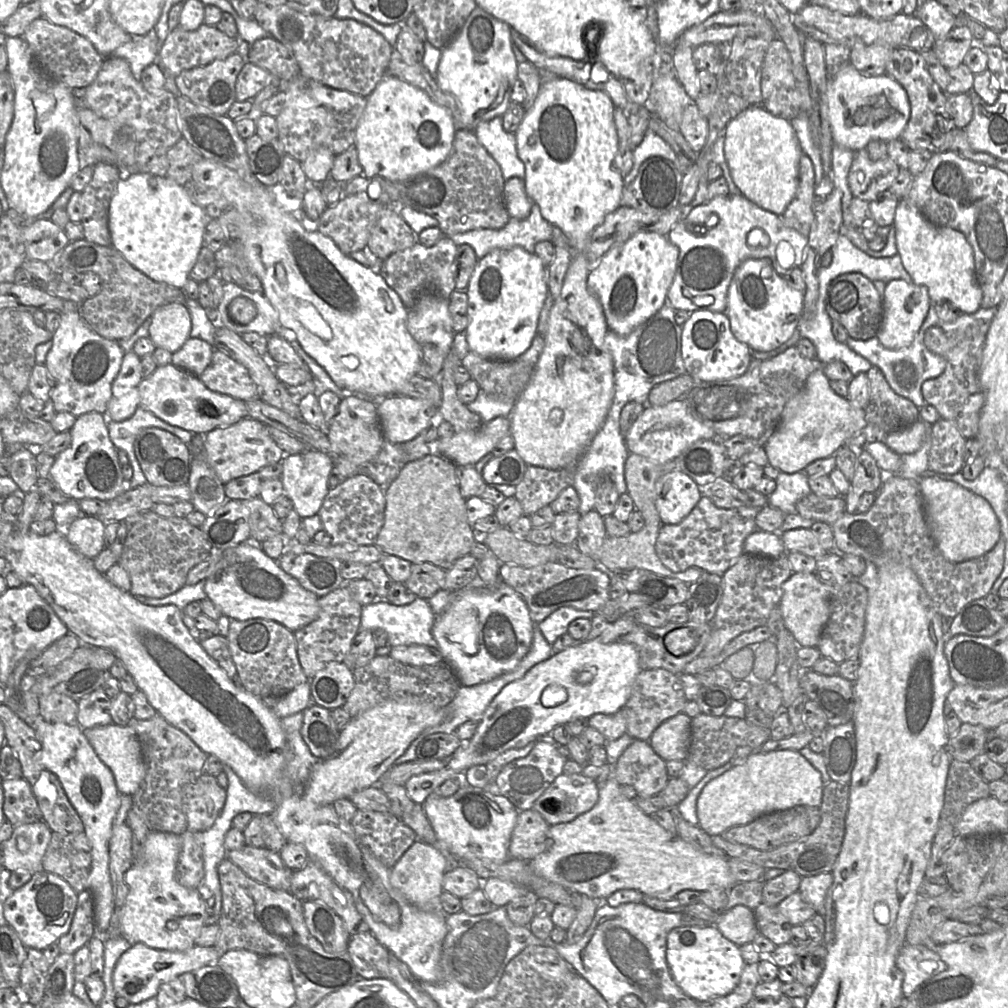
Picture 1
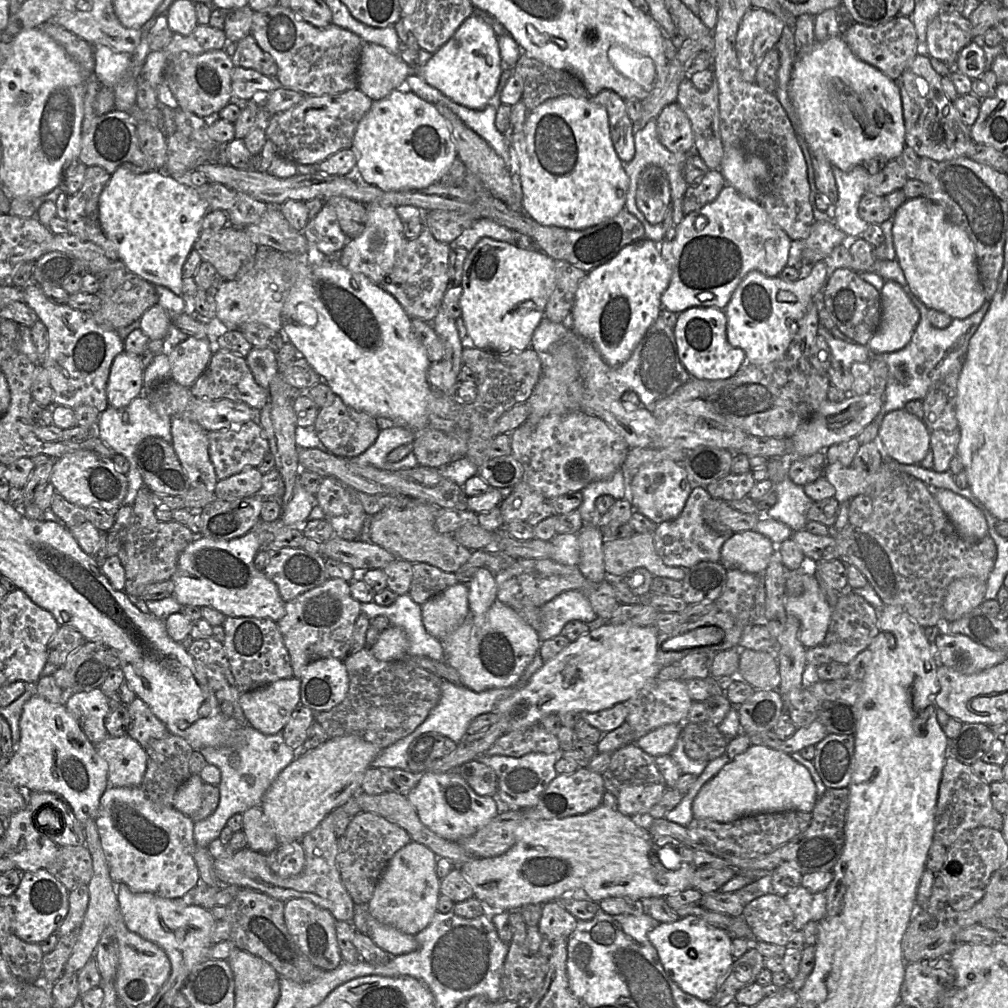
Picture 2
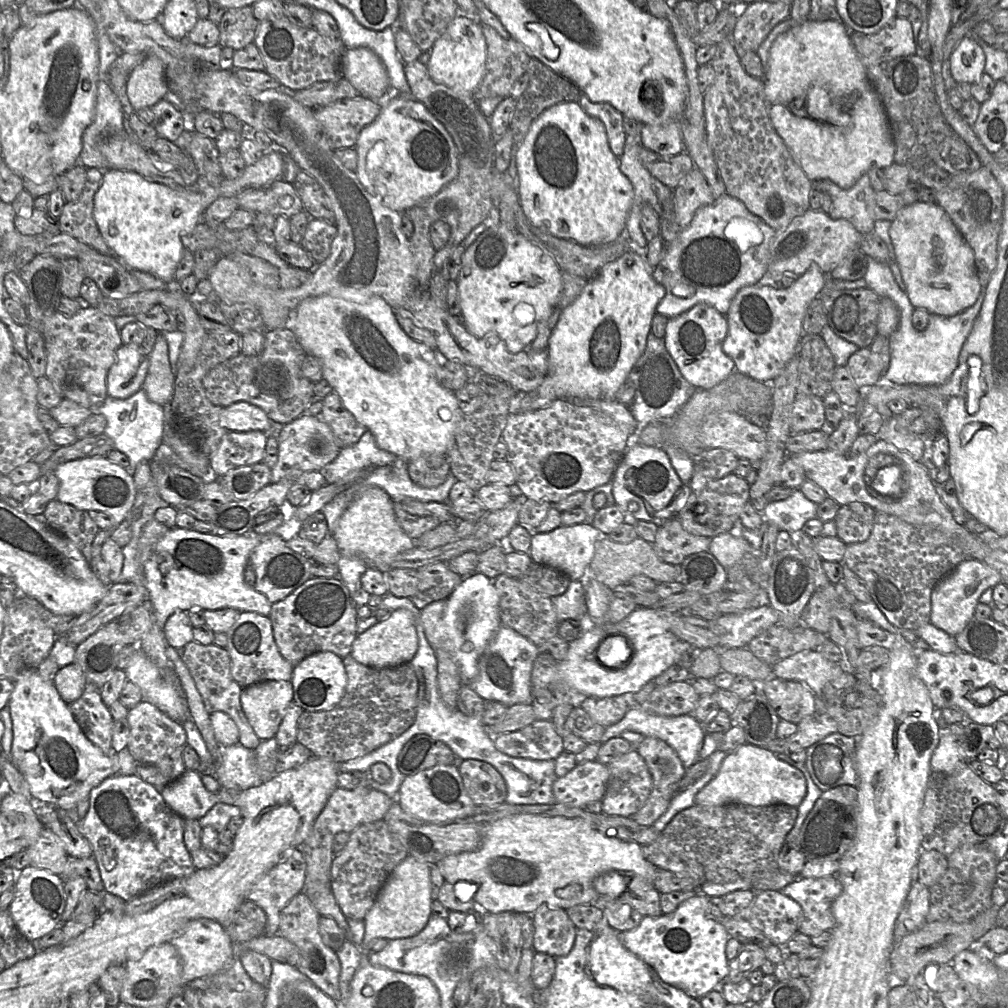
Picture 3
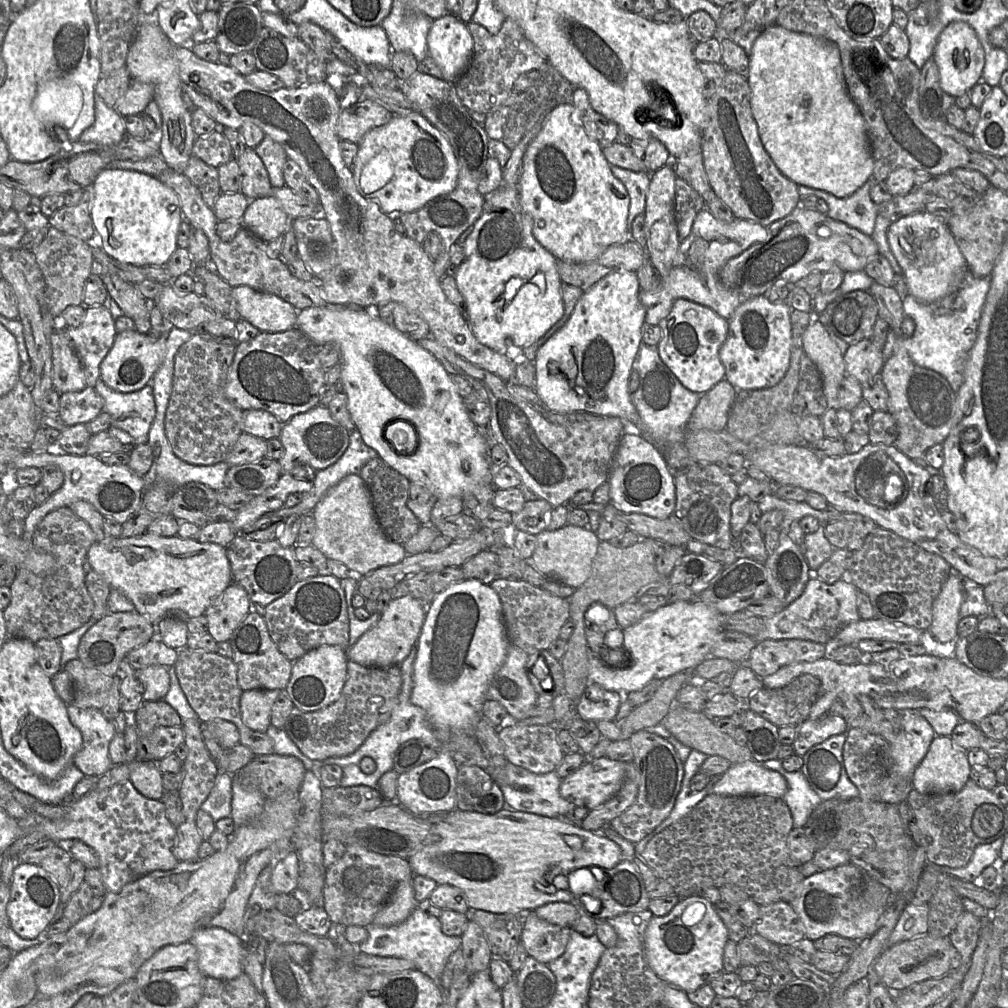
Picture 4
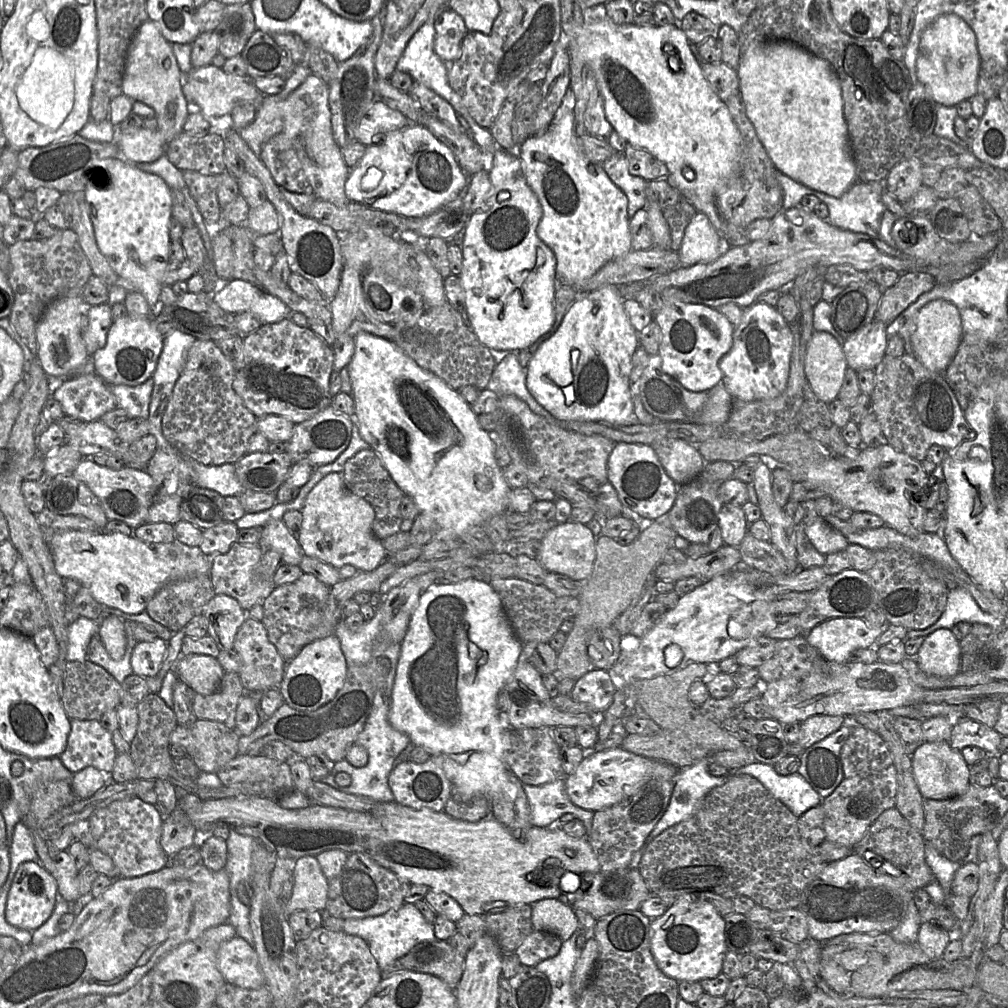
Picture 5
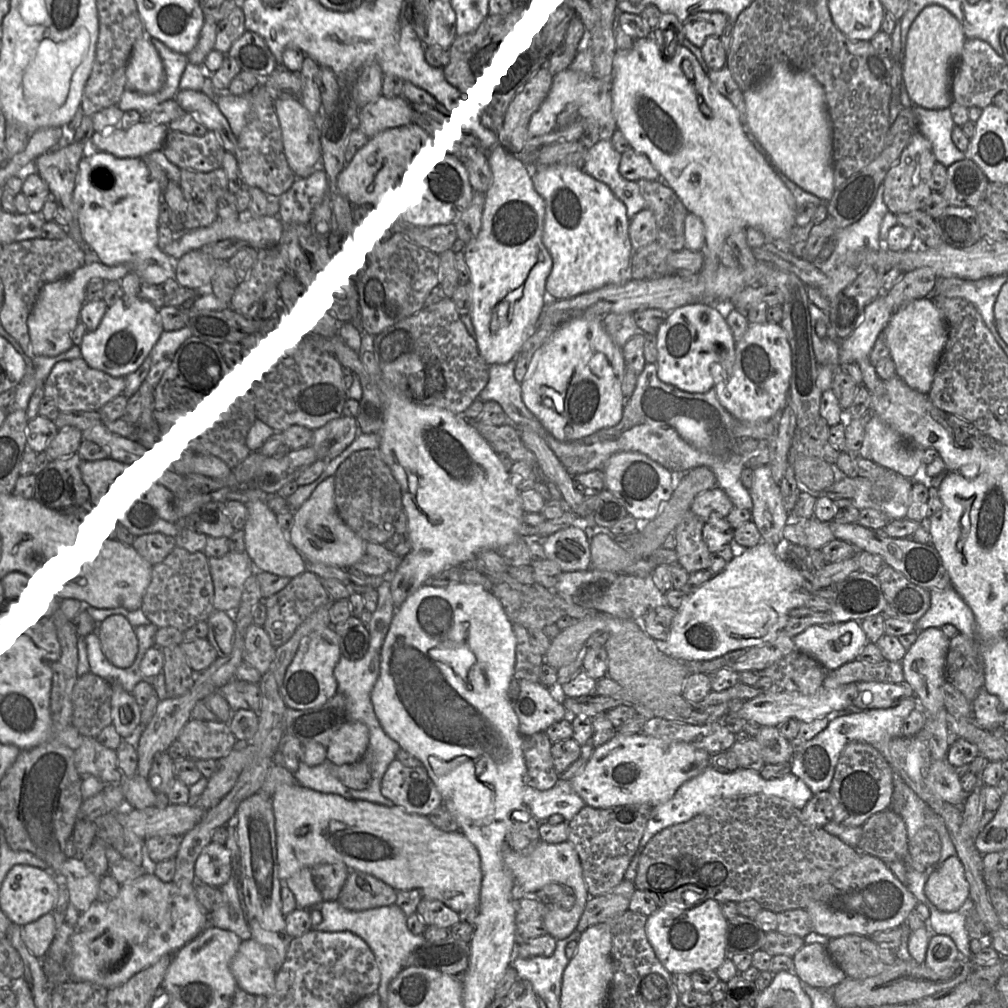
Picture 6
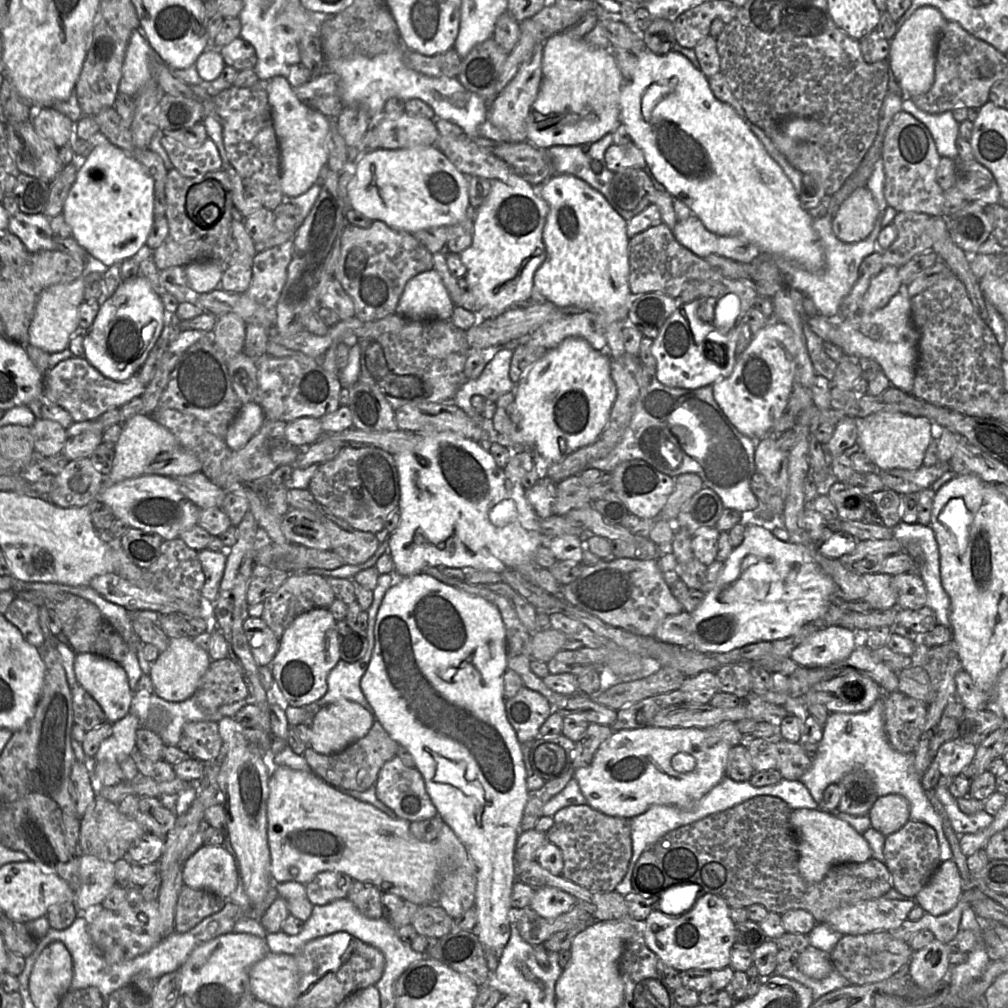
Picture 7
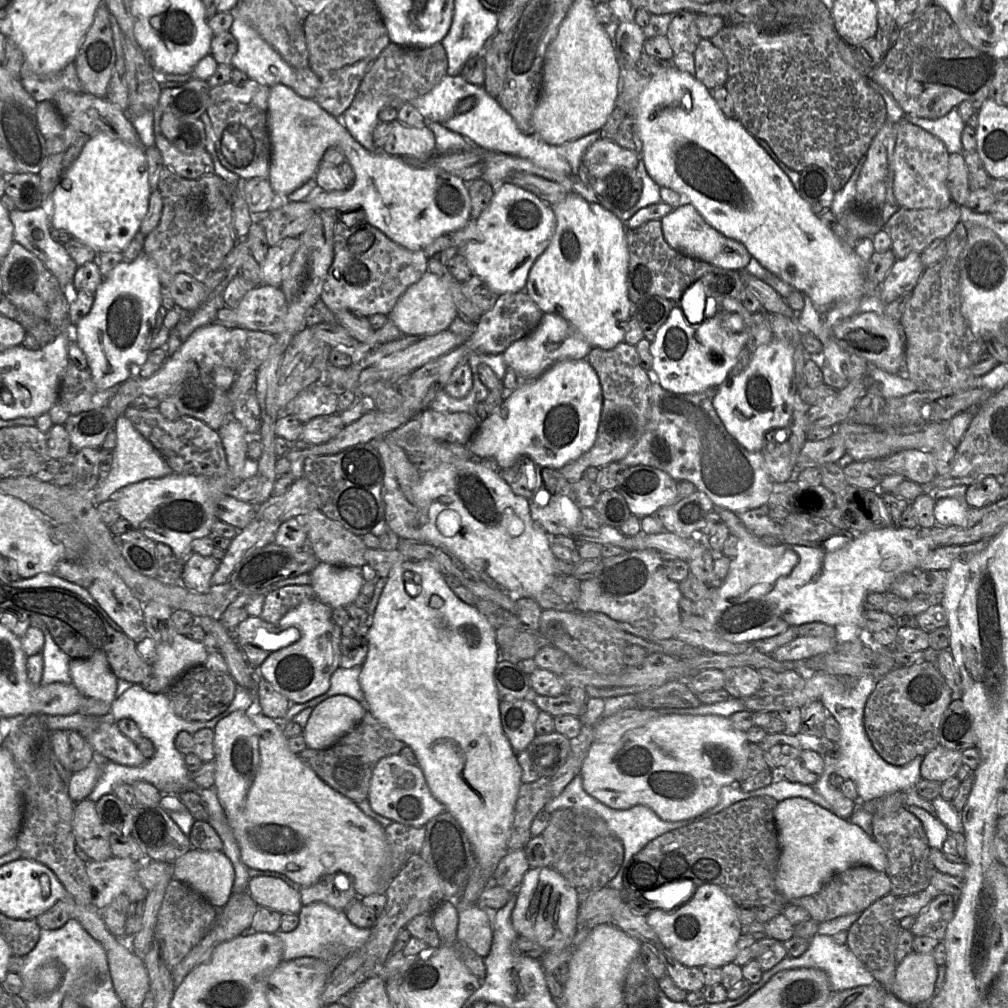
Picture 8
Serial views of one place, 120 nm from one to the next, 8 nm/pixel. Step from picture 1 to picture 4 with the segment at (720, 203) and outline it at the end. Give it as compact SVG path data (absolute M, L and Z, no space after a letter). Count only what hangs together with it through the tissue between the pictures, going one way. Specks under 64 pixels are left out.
M708 209L700 211L694 220L689 236L680 243L678 254L667 278L661 280L660 284L653 290L640 290L639 300L646 309L646 324L659 325L659 323L670 314L674 302L678 299L687 299L708 307L720 317L729 321L743 300L737 292L733 292L723 286L719 273L731 259L739 256L752 245L764 242L767 235L768 229L758 223L743 219L735 219L732 223L724 223L716 219Z

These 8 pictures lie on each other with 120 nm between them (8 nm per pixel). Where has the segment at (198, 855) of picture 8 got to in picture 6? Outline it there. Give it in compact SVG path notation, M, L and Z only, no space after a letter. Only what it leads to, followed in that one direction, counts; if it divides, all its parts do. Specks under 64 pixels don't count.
M210 842L197 857L194 874L199 883L221 887L232 875L230 851L225 845Z

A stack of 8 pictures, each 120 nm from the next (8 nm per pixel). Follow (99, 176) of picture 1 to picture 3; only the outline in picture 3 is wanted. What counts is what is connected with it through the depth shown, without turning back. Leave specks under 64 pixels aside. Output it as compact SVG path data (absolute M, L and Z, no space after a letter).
M88 168L86 182L80 197L66 202L58 217L59 230L87 244L101 254L118 256L104 241L93 217L94 196L100 187L103 170Z

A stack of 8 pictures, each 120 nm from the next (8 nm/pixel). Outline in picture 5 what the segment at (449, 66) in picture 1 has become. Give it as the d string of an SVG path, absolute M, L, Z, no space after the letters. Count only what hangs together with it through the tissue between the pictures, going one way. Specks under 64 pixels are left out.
M448 6L434 14L434 51L442 61L452 63L459 58L467 33L463 18Z

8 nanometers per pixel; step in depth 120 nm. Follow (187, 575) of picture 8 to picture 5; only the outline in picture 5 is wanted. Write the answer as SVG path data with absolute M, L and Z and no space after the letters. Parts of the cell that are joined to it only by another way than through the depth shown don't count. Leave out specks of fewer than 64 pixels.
M236 542L228 552L212 556L210 578L215 595L225 594L236 599L246 612L256 604L263 605L276 587L273 576L271 579L261 579L257 575L257 566L264 551L259 545L245 546Z

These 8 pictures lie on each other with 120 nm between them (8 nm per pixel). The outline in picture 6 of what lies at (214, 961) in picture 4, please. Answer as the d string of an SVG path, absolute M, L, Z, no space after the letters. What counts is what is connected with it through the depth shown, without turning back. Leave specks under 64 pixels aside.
M253 939L242 940L231 962L238 989L253 995L270 996L277 972L269 964L265 948Z

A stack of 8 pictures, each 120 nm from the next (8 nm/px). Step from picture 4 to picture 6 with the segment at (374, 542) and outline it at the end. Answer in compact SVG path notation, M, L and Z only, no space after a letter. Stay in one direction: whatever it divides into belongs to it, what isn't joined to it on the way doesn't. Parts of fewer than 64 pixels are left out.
M322 472L310 496L293 511L289 538L294 547L308 561L339 568L353 567L365 554L366 541L357 535L341 518L335 506L335 478Z

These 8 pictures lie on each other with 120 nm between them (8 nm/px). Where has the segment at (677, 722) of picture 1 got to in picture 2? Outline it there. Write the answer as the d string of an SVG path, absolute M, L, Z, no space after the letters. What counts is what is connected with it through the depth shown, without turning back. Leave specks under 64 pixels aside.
M683 724L660 726L635 741L647 754L658 757L670 755L681 735Z

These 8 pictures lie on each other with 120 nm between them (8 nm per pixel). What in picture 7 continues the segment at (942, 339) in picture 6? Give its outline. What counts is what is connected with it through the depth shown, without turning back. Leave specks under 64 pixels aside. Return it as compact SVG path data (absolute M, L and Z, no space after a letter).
M903 287L889 303L881 309L874 312L858 312L850 317L835 315L838 319L837 347L850 358L859 360L860 358L870 358L875 360L880 366L881 371L889 379L892 386L902 390L905 393L911 393L914 384L915 366L918 356L918 332L913 325L911 318L911 297L904 291Z

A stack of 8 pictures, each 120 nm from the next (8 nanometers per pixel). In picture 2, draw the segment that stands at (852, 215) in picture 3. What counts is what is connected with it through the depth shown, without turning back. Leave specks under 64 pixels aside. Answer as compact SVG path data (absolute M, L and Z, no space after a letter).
M864 164L850 171L833 167L833 173L838 189L838 200L835 207L830 207L832 220L848 239L859 238L869 225L859 216L858 207L861 198L867 193L870 174Z

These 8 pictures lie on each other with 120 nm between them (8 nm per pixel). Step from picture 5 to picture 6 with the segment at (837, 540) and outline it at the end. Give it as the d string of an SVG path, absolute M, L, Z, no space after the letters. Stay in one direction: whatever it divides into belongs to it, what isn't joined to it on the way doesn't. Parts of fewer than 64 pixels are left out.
M815 517L808 519L791 518L783 529L784 542L798 544L807 549L819 549L834 540L829 522L822 522Z

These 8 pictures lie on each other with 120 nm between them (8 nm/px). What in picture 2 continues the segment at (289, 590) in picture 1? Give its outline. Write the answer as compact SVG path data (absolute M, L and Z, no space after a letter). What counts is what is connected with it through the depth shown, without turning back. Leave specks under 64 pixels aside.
M253 529L231 540L214 540L205 536L196 536L179 556L177 569L171 577L174 583L171 597L183 607L208 606L227 617L269 618L277 623L285 614L286 602L280 596L277 586L264 575L263 571L257 570L254 566L254 558L260 549L260 538Z

